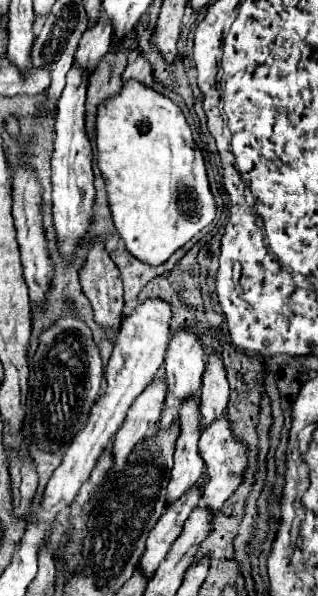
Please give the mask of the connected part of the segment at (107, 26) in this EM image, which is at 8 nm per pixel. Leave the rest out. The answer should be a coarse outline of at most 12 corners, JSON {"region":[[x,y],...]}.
{"region":[[101,16],[83,32],[75,54],[87,72],[109,50],[111,20]]}

